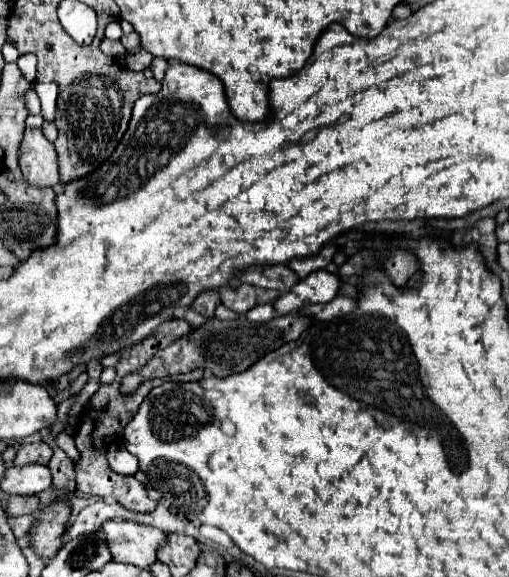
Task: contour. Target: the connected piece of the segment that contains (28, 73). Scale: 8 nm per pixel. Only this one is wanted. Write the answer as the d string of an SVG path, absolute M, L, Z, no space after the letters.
M21 55L19 61L17 61L17 67L21 69L23 77L33 83L35 81L35 65L37 65L37 59L33 59L35 55Z

